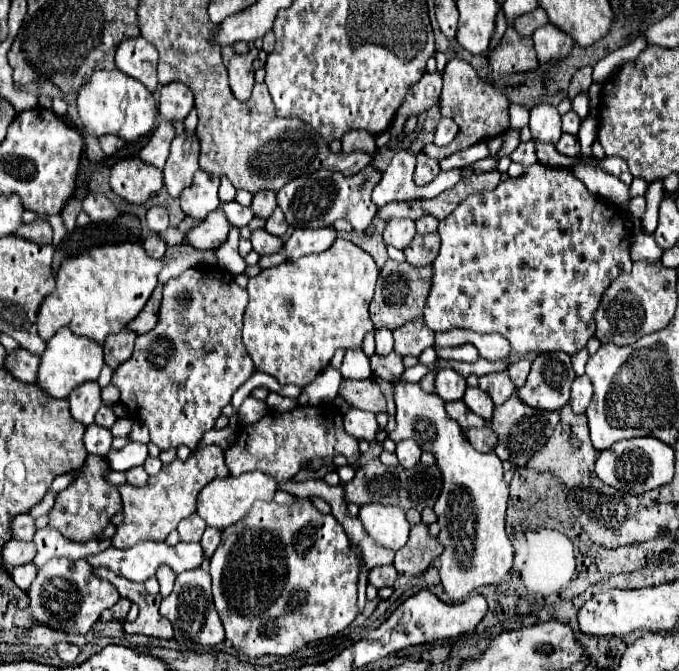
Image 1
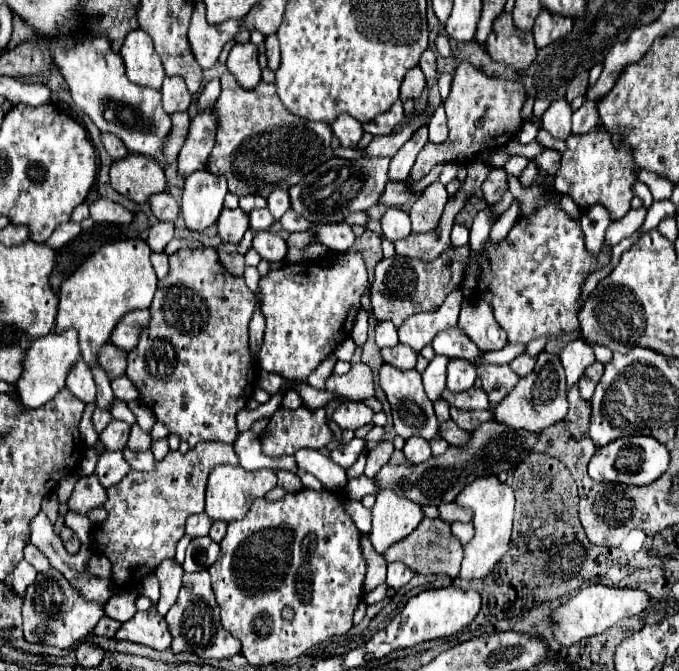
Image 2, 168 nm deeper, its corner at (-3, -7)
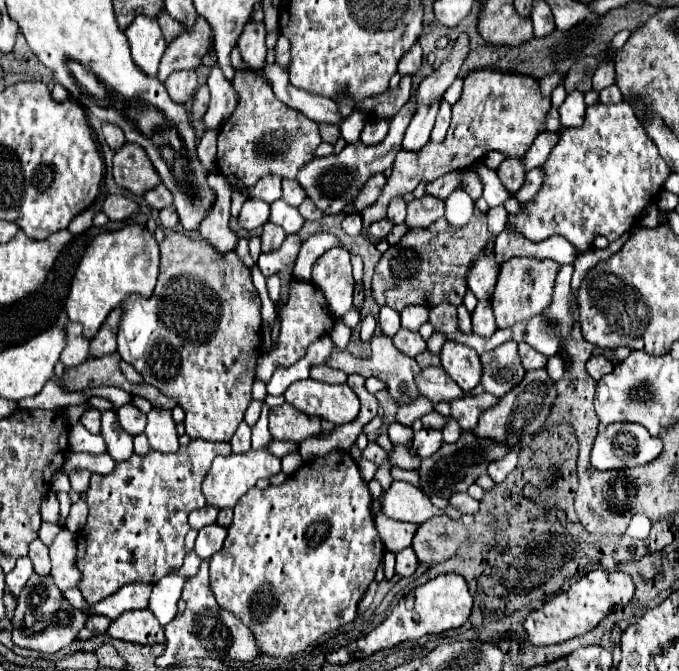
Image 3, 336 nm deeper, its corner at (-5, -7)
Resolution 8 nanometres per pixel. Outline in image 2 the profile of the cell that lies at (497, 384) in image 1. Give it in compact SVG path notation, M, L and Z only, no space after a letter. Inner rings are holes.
M480 364L478 376L482 380L482 390L488 394L490 406L496 406L520 380L508 364Z

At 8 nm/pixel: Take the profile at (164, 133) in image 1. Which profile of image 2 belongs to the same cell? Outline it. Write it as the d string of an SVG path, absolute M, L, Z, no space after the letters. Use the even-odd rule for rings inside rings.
M178 112L178 114L172 116L172 134L170 134L170 138L166 142L166 148L164 148L166 166L170 166L176 160L186 136L188 136L188 128L190 128L188 112Z

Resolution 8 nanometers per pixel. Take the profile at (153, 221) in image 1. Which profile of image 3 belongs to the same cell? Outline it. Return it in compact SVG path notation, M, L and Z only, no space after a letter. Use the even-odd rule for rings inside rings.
M158 184L156 188L152 188L144 198L156 210L162 210L162 208L174 204L174 196L172 196L172 192L164 184Z

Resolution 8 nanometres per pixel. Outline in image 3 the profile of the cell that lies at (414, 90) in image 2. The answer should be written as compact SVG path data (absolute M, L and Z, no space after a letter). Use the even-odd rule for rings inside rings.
M414 44L412 50L406 54L404 60L400 60L400 66L398 66L398 74L400 76L414 76L422 66L422 48L420 44Z

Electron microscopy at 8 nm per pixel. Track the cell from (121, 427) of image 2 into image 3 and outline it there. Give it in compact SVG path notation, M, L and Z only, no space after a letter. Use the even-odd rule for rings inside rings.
M124 404L120 410L118 410L118 420L120 420L120 426L130 434L130 436L136 436L136 434L142 434L144 432L144 426L146 426L146 414L142 414L138 408L134 408L132 404Z

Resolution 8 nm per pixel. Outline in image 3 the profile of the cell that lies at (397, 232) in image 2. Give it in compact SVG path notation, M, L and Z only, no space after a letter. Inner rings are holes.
M402 198L392 200L392 204L388 206L388 220L392 224L404 224L404 220L406 220L406 202Z

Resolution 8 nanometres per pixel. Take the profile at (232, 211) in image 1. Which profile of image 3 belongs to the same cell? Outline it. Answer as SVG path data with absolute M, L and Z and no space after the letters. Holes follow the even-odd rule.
M276 200L270 204L268 222L282 226L286 230L286 234L296 234L300 230L300 226L304 224L304 218L300 216L298 208L292 208L292 206L284 204L282 200Z

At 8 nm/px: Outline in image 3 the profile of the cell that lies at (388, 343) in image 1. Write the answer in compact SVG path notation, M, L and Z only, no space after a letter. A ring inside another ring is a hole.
M380 308L380 328L384 336L392 338L400 330L400 314L392 308Z

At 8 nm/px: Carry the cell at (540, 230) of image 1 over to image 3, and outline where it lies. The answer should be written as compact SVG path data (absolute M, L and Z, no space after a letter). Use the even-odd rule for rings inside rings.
M514 258L500 264L496 290L490 300L498 328L510 328L516 322L528 322L534 316L542 314L552 304L552 290L554 290L558 272L560 272L560 264L548 258L546 260Z

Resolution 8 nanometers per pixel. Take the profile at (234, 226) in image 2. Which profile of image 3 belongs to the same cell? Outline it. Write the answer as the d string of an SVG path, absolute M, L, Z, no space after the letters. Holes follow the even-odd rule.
M248 198L242 206L242 212L238 216L238 224L244 230L254 230L258 226L262 226L268 220L268 206L266 202L262 202L260 198Z

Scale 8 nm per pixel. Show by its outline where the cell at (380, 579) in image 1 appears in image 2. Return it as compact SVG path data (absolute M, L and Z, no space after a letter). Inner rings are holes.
M392 562L392 564L388 564L386 584L398 590L398 588L402 588L404 584L408 584L412 576L414 576L414 574L410 572L410 568L406 568L406 564L402 564L402 562Z

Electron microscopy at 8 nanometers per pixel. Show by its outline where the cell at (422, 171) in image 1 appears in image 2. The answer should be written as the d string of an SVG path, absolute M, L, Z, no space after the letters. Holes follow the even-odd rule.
M386 182L386 188L382 192L382 200L378 204L384 204L386 208L390 206L396 206L396 208L402 208L402 206L408 206L410 202L414 202L416 194L402 182Z

